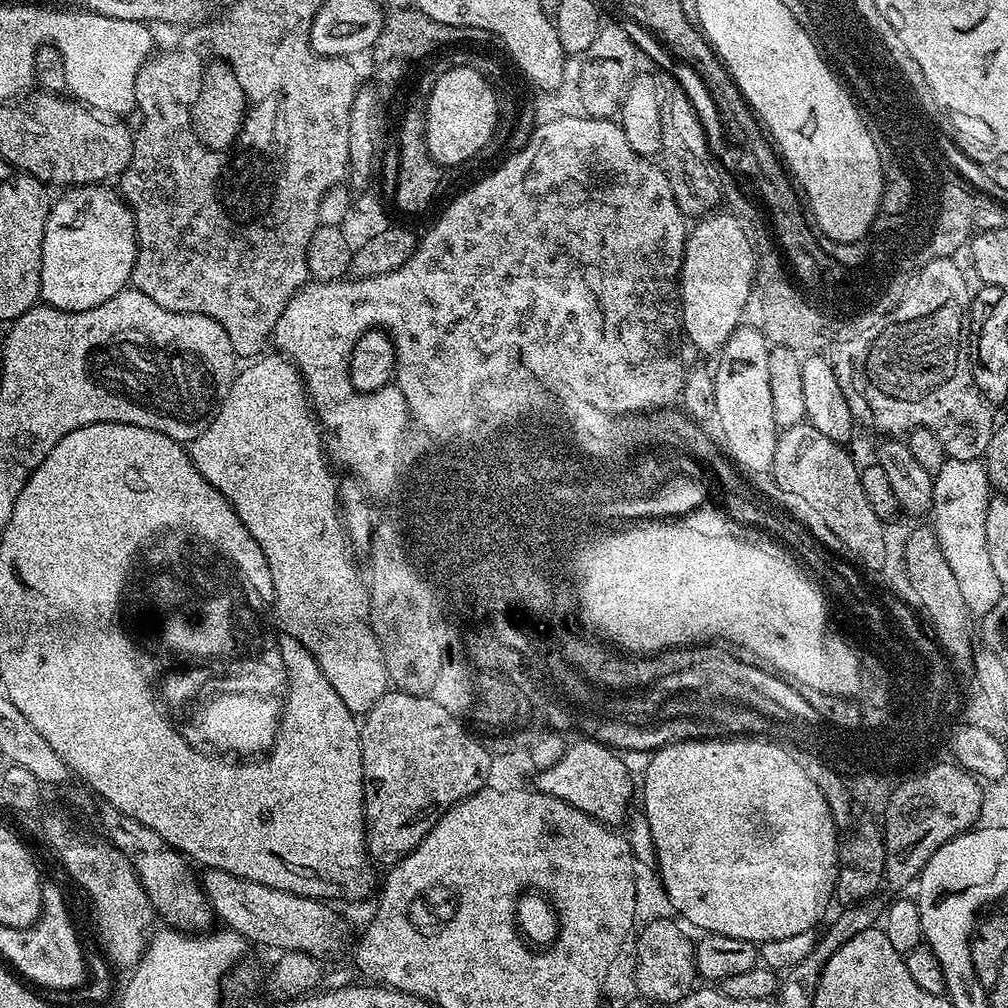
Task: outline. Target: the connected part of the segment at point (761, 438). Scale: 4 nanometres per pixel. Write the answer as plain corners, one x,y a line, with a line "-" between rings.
744,322
732,331
730,338
726,338
715,357
714,397
718,418
722,422
722,448
727,459
745,473
767,473
774,462
778,429
774,422
774,406
770,403
769,347
770,343
761,329

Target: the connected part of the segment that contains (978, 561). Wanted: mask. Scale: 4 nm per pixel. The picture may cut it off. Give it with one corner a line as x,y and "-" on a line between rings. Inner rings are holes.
947,457
933,475
931,513
933,529
969,611
987,612
1000,601
1003,586
996,577
986,544
986,514
990,499
987,468
983,461

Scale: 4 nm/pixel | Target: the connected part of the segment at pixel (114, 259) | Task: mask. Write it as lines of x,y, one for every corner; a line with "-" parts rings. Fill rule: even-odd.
86,184
83,186
72,186
60,201
56,200
51,205
45,224
45,236
42,238
41,256
41,282
40,297
49,308
57,308
63,312
81,312
98,307
102,302
106,302
112,296
117,296
123,292
126,285
132,278
132,267
136,261
136,219
132,217
132,209
124,203
124,197
120,195
115,187
105,186
104,184

